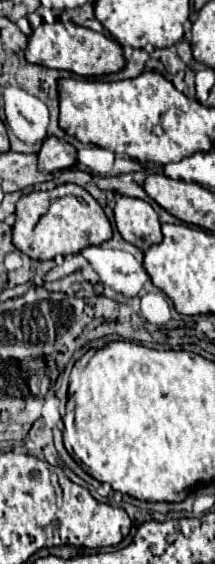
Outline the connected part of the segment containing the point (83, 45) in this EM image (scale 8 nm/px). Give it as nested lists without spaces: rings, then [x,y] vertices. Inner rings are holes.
[[[61,20],[53,24],[43,22],[31,32],[27,48],[25,48],[25,58],[31,64],[69,70],[77,76],[111,74],[111,72],[119,72],[125,66],[125,56],[121,52],[121,46],[113,38],[93,32],[85,26],[77,26],[73,22],[61,22]]]

